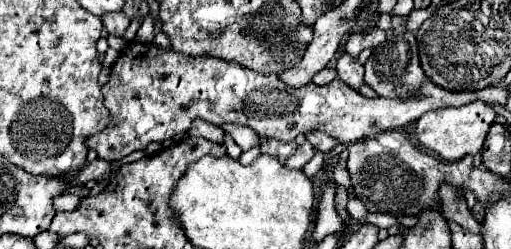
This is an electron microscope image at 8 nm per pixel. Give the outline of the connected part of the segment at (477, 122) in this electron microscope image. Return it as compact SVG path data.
M473 101L463 107L445 107L441 111L425 113L415 123L415 137L425 149L437 153L441 159L459 161L465 155L477 155L481 151L485 135L493 121L495 121L495 111L487 103Z

